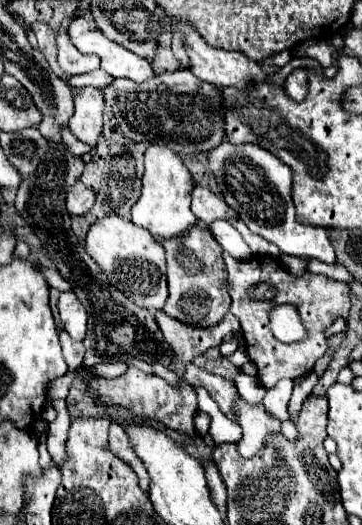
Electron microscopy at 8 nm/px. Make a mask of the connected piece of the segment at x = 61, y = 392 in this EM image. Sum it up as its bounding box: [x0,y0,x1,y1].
[47,364,85,401]

